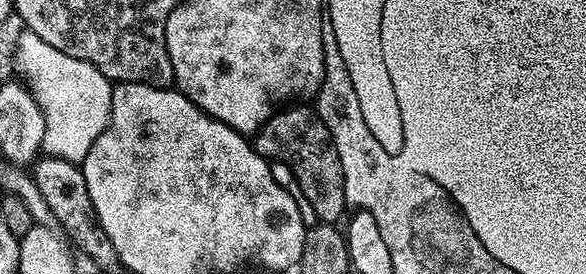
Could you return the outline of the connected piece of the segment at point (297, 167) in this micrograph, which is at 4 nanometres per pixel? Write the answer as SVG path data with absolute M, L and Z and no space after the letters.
M293 107L283 116L271 115L254 133L253 147L269 162L278 162L293 170L297 186L301 186L305 198L309 198L309 206L313 206L316 221L335 224L339 219L344 219L349 205L345 198L345 183L340 179L339 163L333 151L334 138L327 135L325 122L315 113L314 107Z

